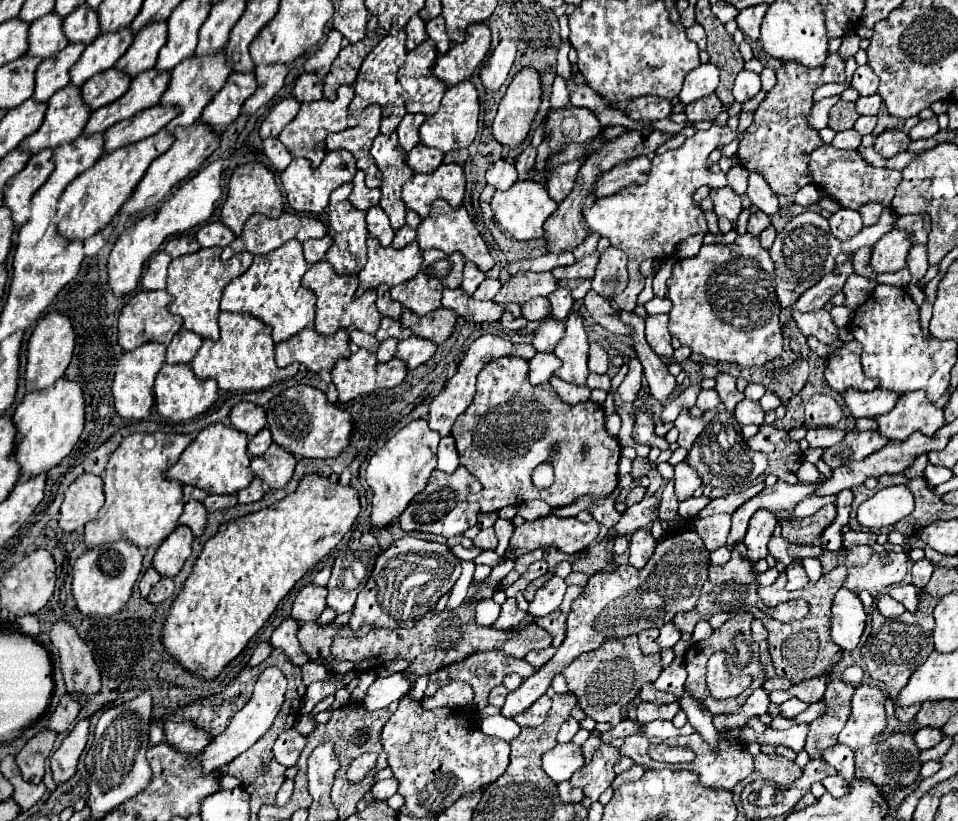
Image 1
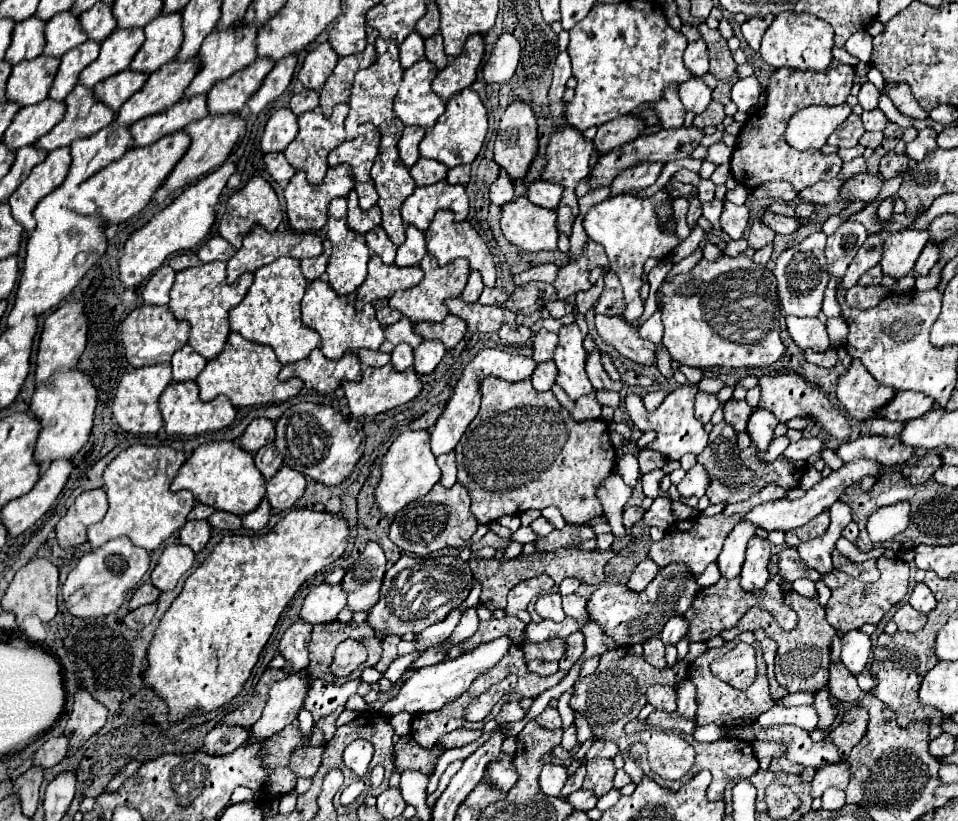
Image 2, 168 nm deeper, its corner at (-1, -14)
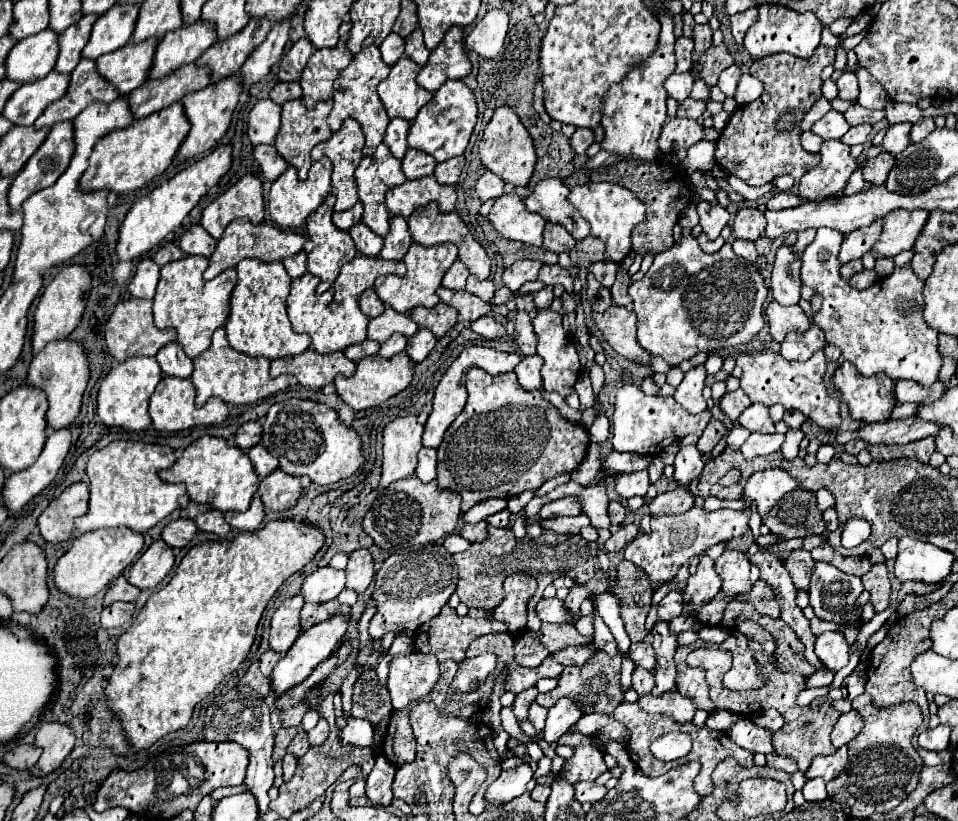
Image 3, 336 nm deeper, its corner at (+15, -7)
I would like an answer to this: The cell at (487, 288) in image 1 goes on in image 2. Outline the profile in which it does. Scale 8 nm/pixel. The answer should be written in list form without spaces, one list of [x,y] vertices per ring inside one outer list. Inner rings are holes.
[[[484,288],[484,292],[482,292],[478,302],[484,304],[484,306],[492,306],[492,304],[504,304],[506,298],[508,298],[508,294],[498,290],[498,288]]]

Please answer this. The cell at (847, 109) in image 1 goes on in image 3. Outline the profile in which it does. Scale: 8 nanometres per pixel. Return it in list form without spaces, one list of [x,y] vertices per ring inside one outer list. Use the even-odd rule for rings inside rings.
[[[834,109],[828,111],[820,121],[816,121],[812,125],[812,133],[820,135],[822,139],[840,139],[848,129],[850,129],[850,125],[846,123],[844,115]]]

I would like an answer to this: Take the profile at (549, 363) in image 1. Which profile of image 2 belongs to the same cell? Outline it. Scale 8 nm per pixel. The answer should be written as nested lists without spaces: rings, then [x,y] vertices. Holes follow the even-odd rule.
[[[544,362],[544,364],[538,364],[534,374],[530,376],[532,380],[532,386],[538,390],[538,392],[546,392],[552,388],[554,380],[558,376],[558,368],[554,362]]]

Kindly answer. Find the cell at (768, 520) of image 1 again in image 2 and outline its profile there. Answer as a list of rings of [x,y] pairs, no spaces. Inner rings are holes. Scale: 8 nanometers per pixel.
[[[752,536],[746,550],[746,560],[740,574],[740,586],[746,592],[764,588],[768,582],[768,562],[772,558],[770,542],[760,536]]]

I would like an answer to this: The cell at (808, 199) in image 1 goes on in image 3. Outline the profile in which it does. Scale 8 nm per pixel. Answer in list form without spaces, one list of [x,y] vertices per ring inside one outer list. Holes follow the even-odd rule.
[[[776,191],[772,195],[772,199],[766,203],[766,207],[772,211],[780,211],[780,209],[796,207],[796,205],[800,205],[800,197],[794,195],[792,191]]]

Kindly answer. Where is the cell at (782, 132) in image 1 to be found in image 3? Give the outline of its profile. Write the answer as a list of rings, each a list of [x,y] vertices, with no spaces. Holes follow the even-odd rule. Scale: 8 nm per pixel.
[[[820,45],[810,59],[800,59],[788,53],[768,55],[756,59],[750,67],[750,75],[758,77],[764,83],[762,105],[760,101],[738,107],[728,125],[724,127],[720,139],[716,141],[716,163],[728,173],[752,187],[772,183],[778,175],[792,175],[796,181],[814,169],[820,161],[818,153],[806,153],[800,145],[800,127],[792,125],[788,129],[778,129],[778,119],[782,113],[806,113],[822,97],[822,79],[820,73],[826,65],[834,61],[834,49]]]

